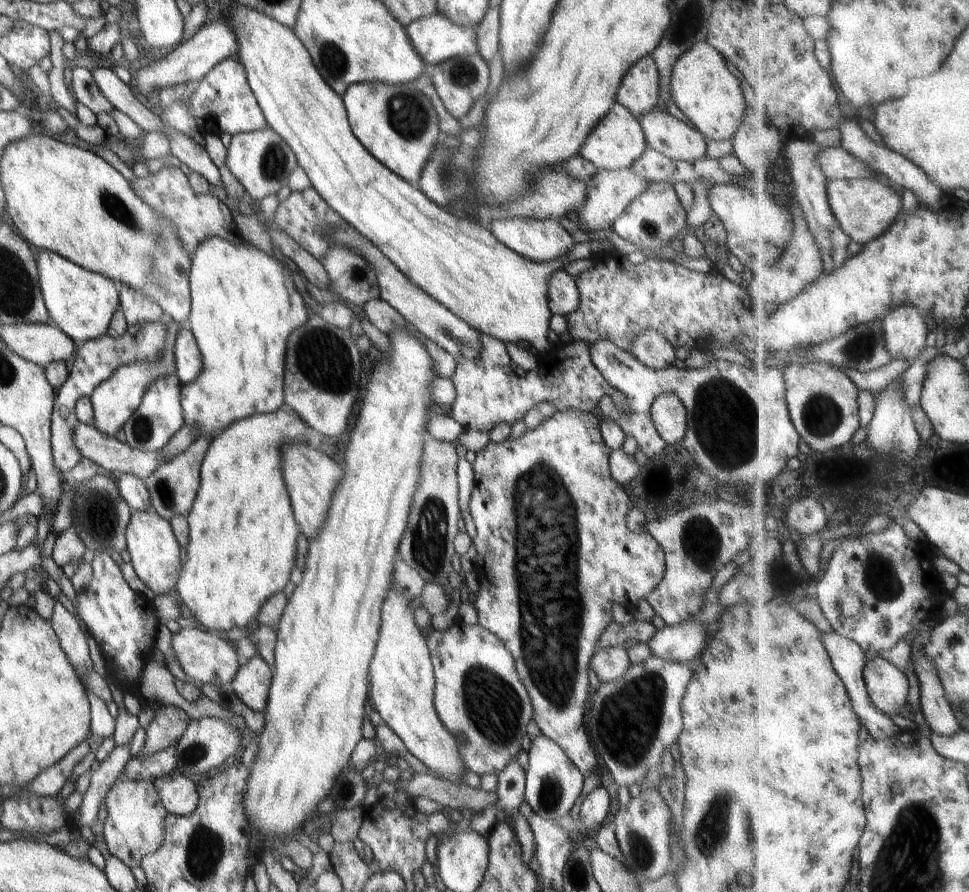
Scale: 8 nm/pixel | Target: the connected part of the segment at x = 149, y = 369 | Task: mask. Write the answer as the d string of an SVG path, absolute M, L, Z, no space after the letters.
M169 319L166 326L168 336L165 350L161 355L160 361L156 360L152 365L136 363L121 366L113 372L113 375L107 381L99 384L89 396L93 408L93 426L98 432L109 437L115 437L116 433L123 428L126 421L132 416L132 413L136 412L136 409L141 403L145 388L158 377L173 375L175 373L173 348L177 332L182 329L182 327L176 324L172 319Z

